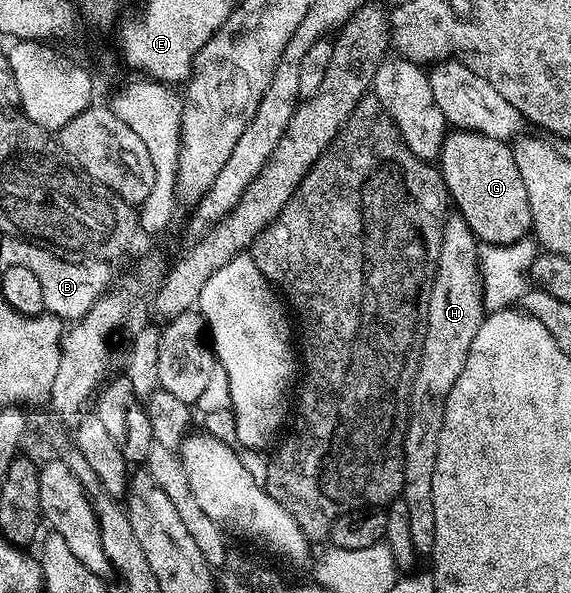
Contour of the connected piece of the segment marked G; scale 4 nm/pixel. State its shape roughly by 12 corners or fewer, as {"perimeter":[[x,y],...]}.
{"perimeter":[[454,129],[437,157],[474,238],[518,243],[534,222],[513,146]]}

